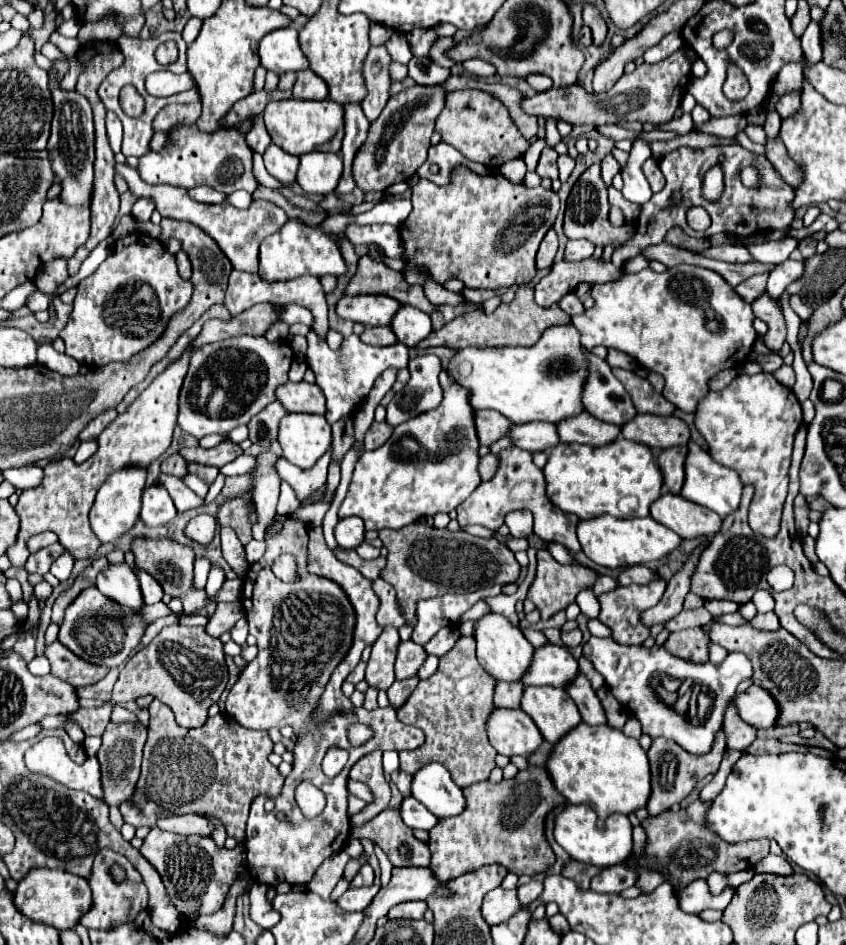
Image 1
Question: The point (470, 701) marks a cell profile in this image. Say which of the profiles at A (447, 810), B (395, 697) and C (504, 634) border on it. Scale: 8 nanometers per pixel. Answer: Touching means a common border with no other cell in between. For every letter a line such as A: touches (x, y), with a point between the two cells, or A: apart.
A: touches (445, 768)
B: touches (409, 695)
C: touches (479, 662)

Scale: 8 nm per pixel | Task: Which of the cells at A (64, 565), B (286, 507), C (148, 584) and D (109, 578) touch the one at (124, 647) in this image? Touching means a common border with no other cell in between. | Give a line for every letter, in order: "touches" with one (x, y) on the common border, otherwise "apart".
A: apart
B: apart
C: touches (152, 604)
D: touches (116, 602)

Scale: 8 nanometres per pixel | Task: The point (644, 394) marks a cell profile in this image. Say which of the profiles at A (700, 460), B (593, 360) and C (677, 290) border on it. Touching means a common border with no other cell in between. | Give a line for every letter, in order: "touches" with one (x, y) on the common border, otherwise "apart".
A: apart
B: touches (625, 390)
C: touches (668, 400)

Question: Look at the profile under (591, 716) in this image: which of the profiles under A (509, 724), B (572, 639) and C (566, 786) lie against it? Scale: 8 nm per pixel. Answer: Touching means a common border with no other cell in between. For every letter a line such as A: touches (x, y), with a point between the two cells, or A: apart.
A: apart
B: apart
C: touches (593, 724)

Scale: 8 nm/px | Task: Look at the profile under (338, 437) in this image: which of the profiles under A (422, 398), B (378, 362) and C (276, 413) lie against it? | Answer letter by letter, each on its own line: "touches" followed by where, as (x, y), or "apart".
A: apart
B: touches (341, 418)
C: apart

